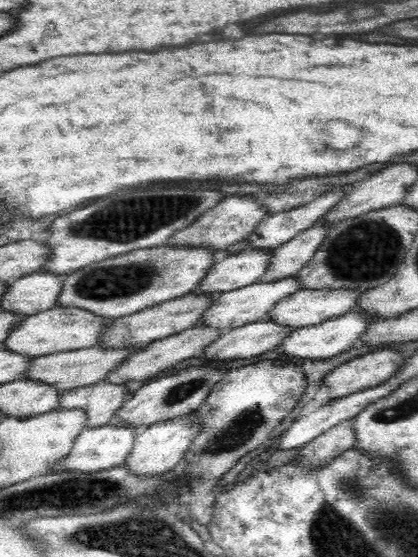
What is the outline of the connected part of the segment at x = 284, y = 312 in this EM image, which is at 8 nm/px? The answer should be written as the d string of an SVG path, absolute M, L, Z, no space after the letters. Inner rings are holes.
M306 289L280 299L272 306L268 318L278 325L308 327L354 312L360 290Z

